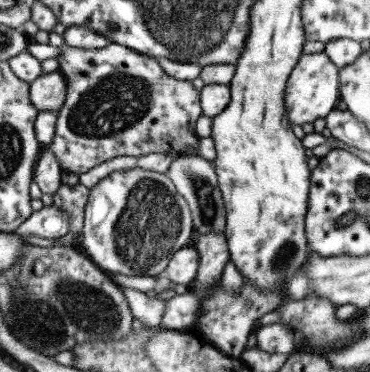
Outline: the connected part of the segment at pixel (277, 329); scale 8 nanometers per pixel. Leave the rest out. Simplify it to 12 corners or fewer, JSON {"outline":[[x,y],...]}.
{"outline":[[276,322],[257,326],[255,345],[288,355],[296,335]]}

